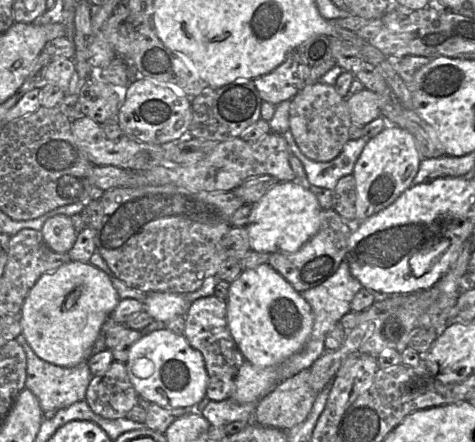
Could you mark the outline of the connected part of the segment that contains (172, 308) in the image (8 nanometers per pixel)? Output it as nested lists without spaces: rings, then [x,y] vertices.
[[[159,291],[147,292],[142,302],[144,311],[158,322],[167,322],[179,315],[185,316],[191,304],[185,294]]]

